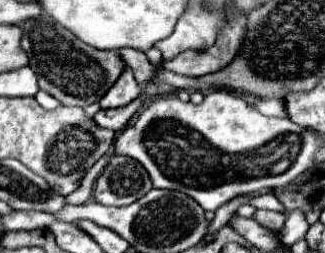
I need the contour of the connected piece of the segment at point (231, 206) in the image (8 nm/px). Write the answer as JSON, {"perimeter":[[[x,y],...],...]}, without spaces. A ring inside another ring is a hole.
{"perimeter":[[[248,195],[232,199],[227,204],[221,206],[216,212],[214,219],[208,227],[208,234],[218,232],[223,226],[227,225],[230,217],[237,211],[243,204],[248,204],[250,197]]]}

